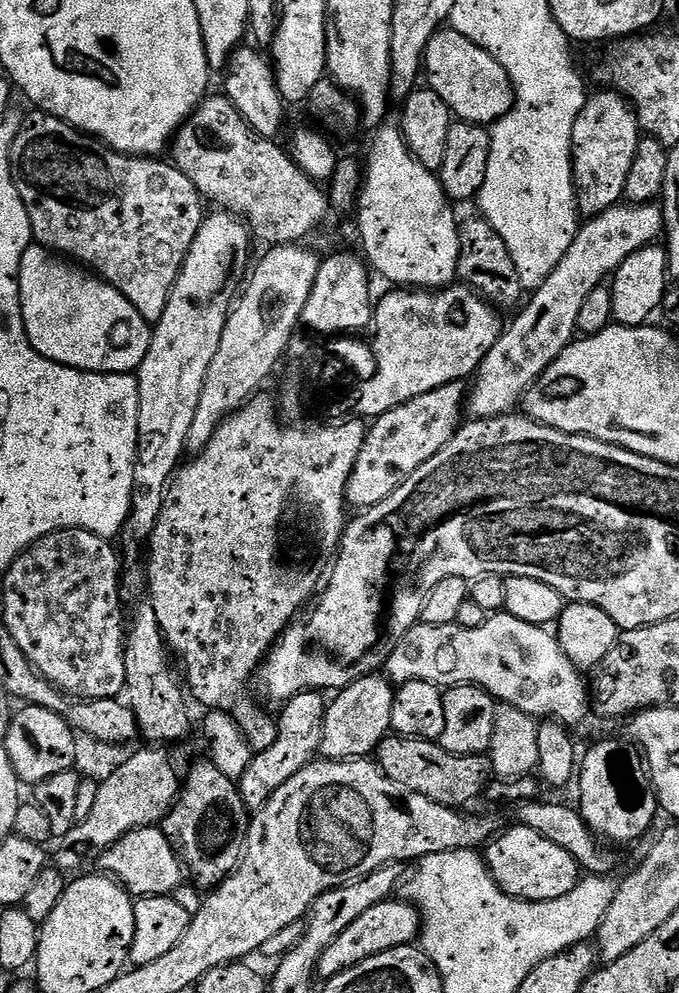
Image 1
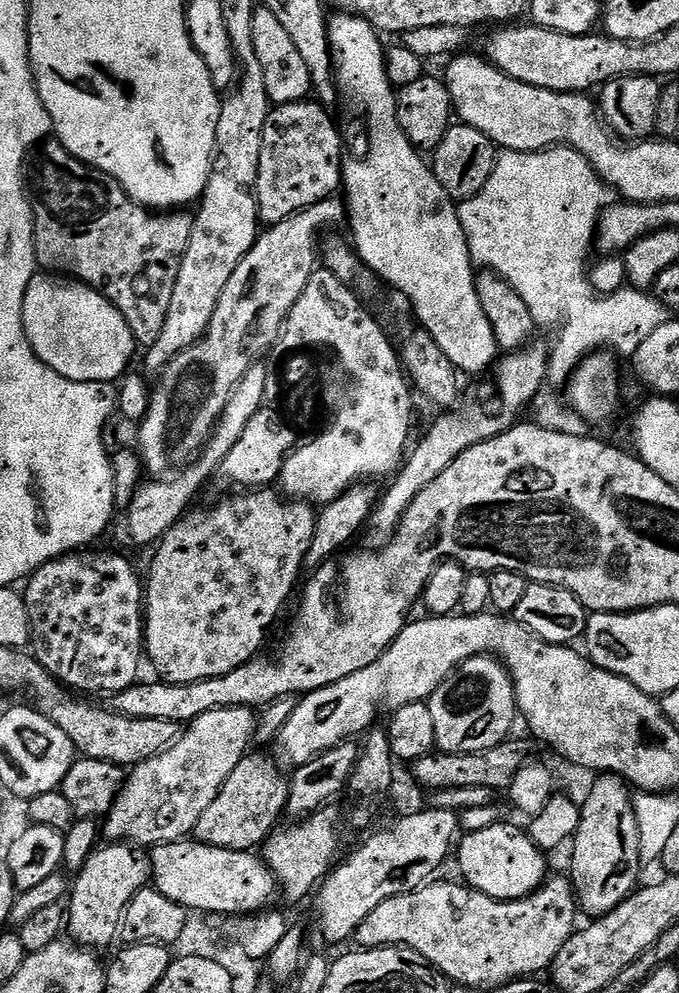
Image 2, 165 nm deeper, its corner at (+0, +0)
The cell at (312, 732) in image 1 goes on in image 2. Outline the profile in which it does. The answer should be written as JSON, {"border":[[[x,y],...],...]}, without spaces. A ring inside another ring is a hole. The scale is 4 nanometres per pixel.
{"border":[[[249,753],[242,762],[234,768],[234,773],[219,790],[218,796],[208,807],[208,816],[200,816],[193,828],[195,839],[202,844],[214,845],[216,848],[238,849],[240,851],[253,851],[271,835],[276,822],[272,812],[281,811],[286,800],[286,780],[280,777],[275,762],[264,754]]]}

